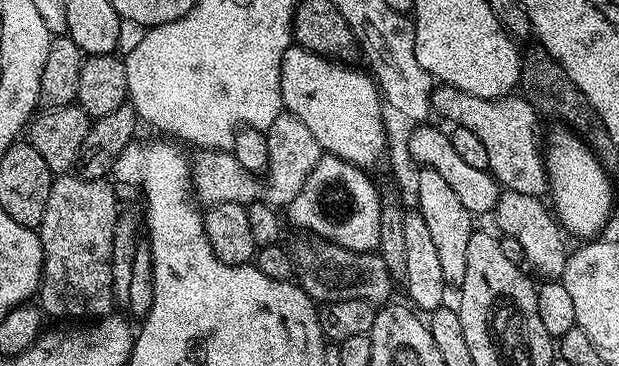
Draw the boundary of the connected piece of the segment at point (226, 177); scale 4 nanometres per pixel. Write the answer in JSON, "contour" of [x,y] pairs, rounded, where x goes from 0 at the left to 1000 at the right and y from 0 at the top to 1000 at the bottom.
{"contour":[[[454,311],[430,352],[430,369],[436,432],[430,473],[433,505],[428,508],[426,527],[420,527],[420,503],[414,495],[418,489],[409,473],[397,467],[373,413],[323,410],[309,440],[310,519],[315,544],[330,563],[359,552],[378,552],[399,563],[425,536],[425,544],[441,563],[464,563],[475,541],[481,541],[494,486],[501,486],[501,464],[507,464],[507,454],[519,432],[520,407],[515,388],[507,377],[507,366],[501,366],[501,352],[480,317],[470,311]]]}

